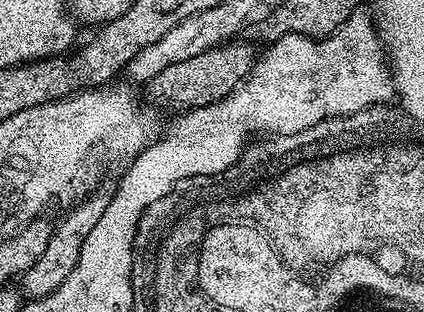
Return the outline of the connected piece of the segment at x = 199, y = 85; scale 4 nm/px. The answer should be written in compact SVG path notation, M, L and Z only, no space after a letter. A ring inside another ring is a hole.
M234 40L223 46L215 46L206 52L201 52L199 56L193 56L191 60L182 60L179 64L170 64L170 68L162 68L158 76L152 79L150 89L152 89L152 98L156 102L161 102L164 106L177 106L177 111L193 110L199 106L209 106L226 96L230 96L248 79L252 73L258 59L258 50L244 40Z

